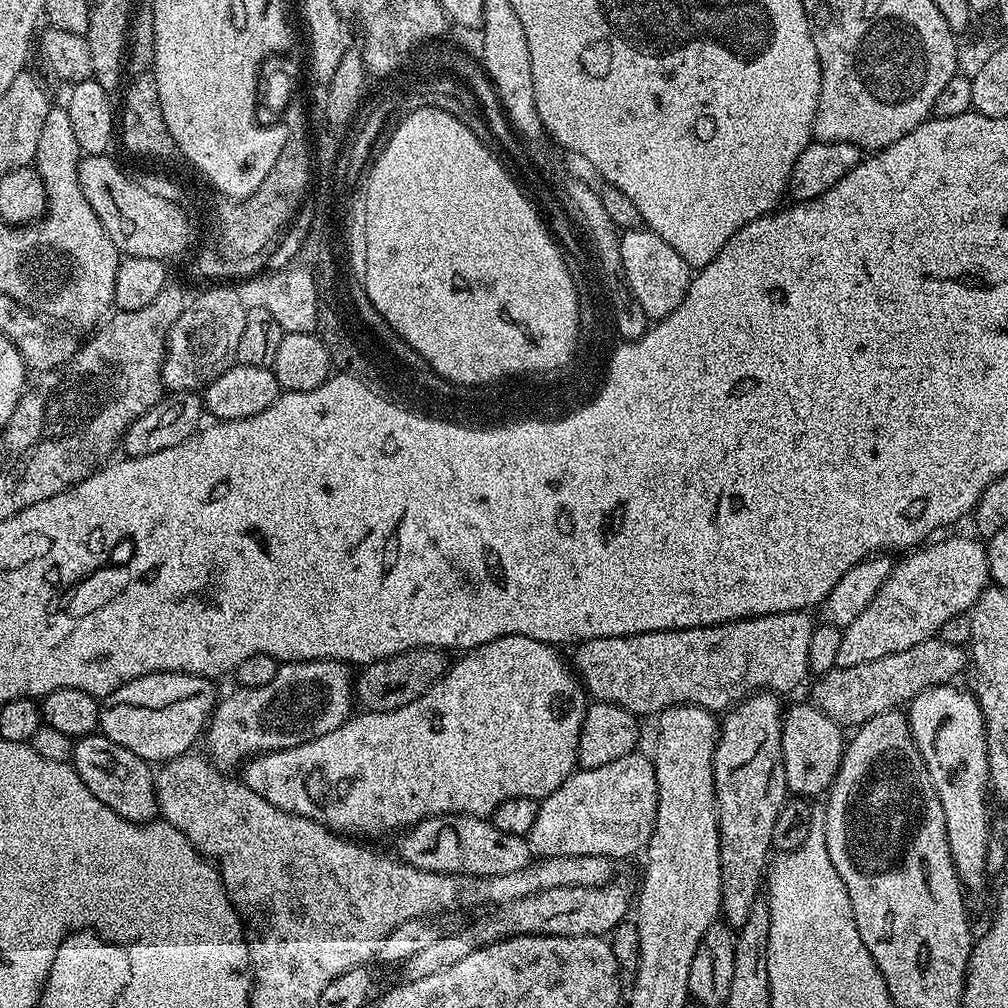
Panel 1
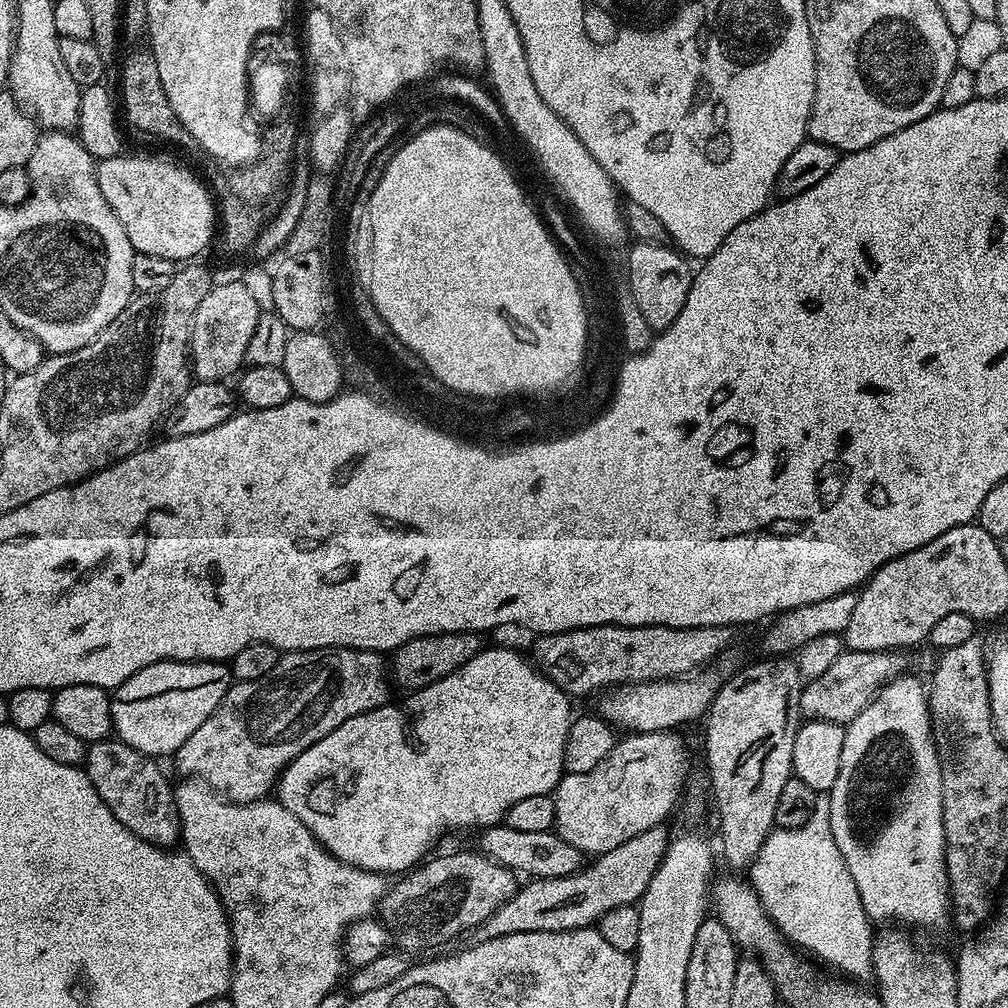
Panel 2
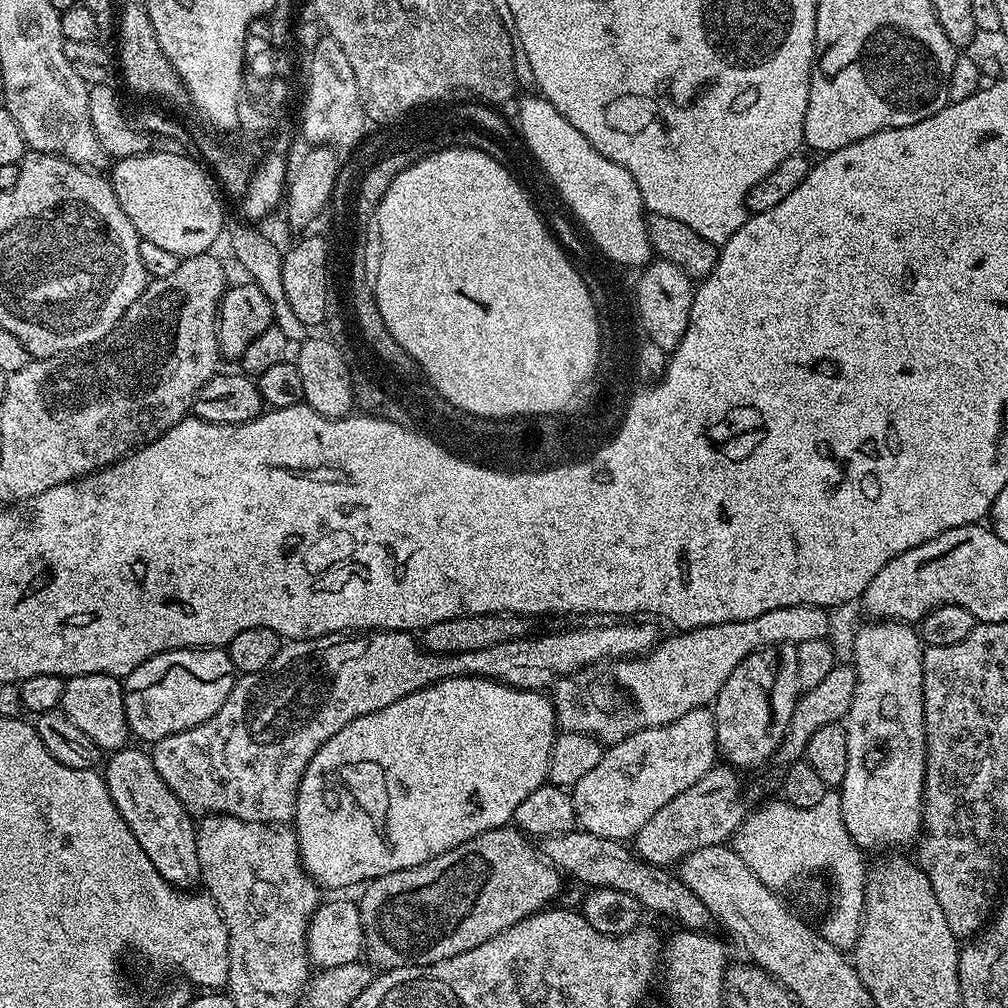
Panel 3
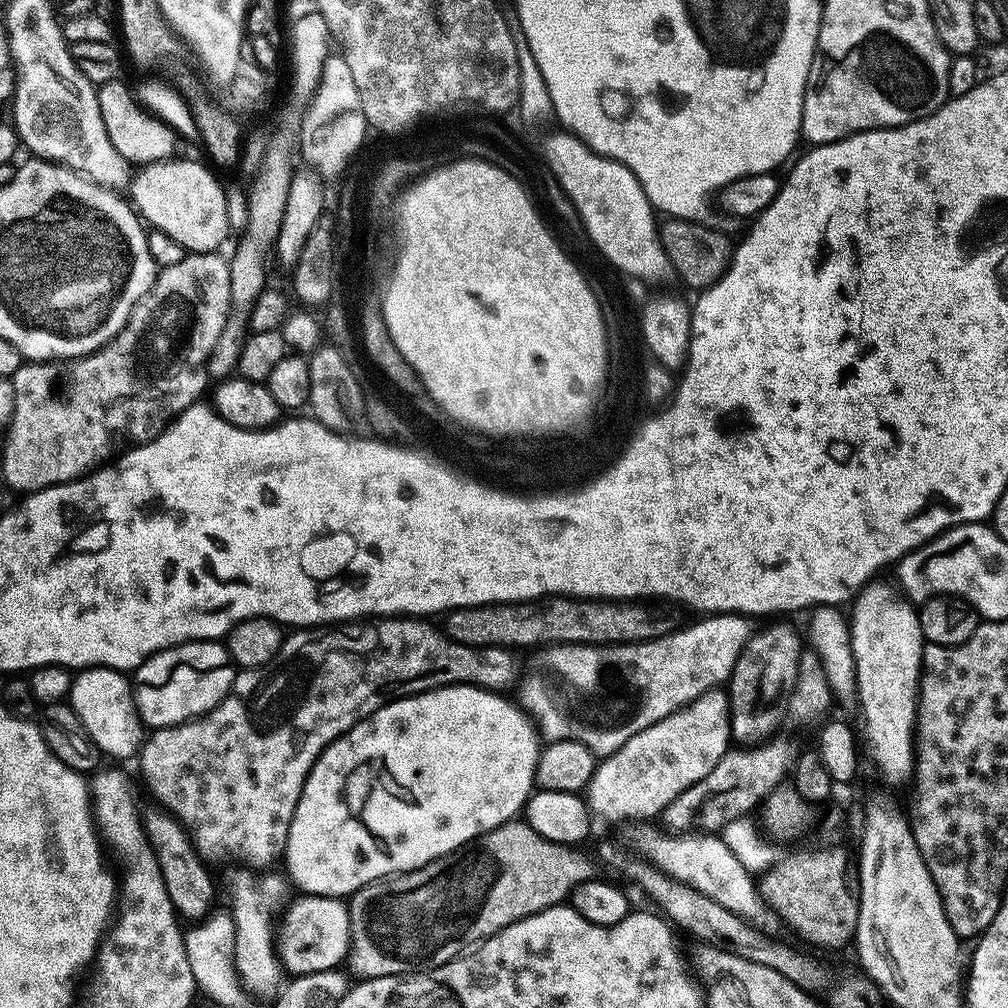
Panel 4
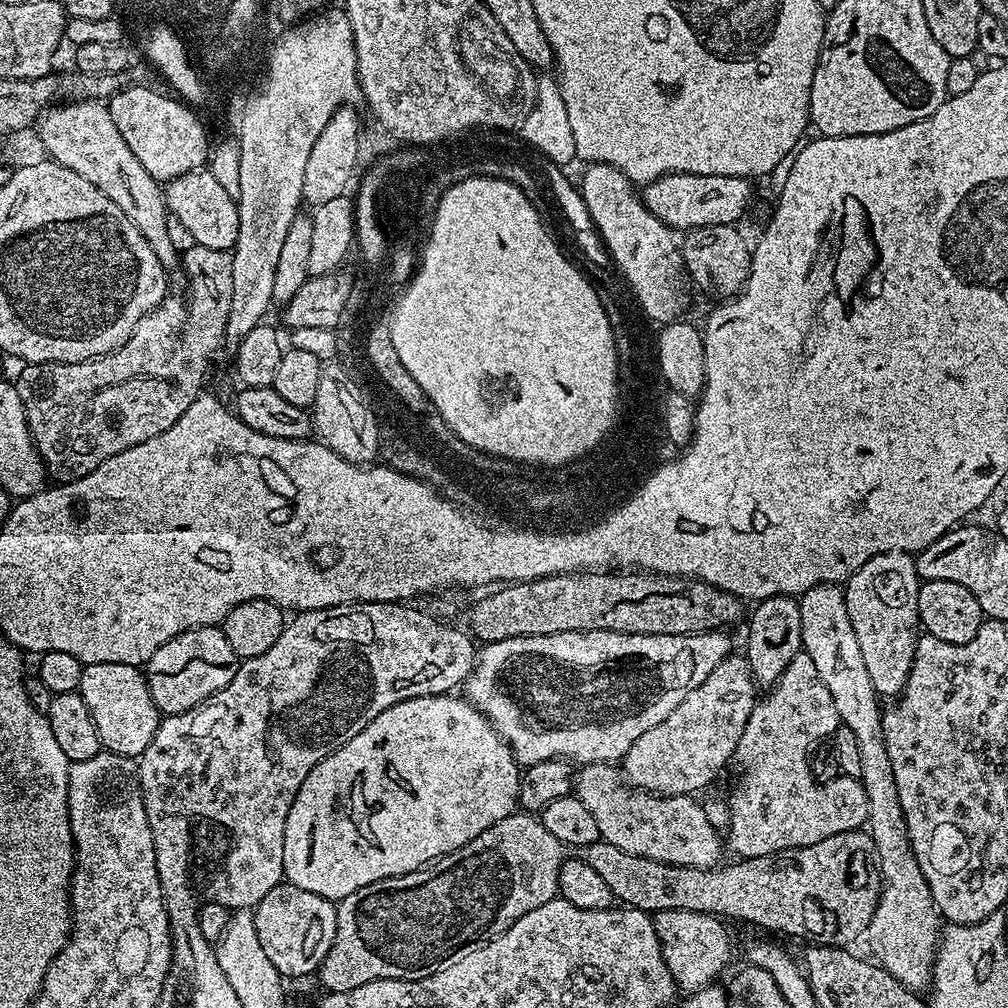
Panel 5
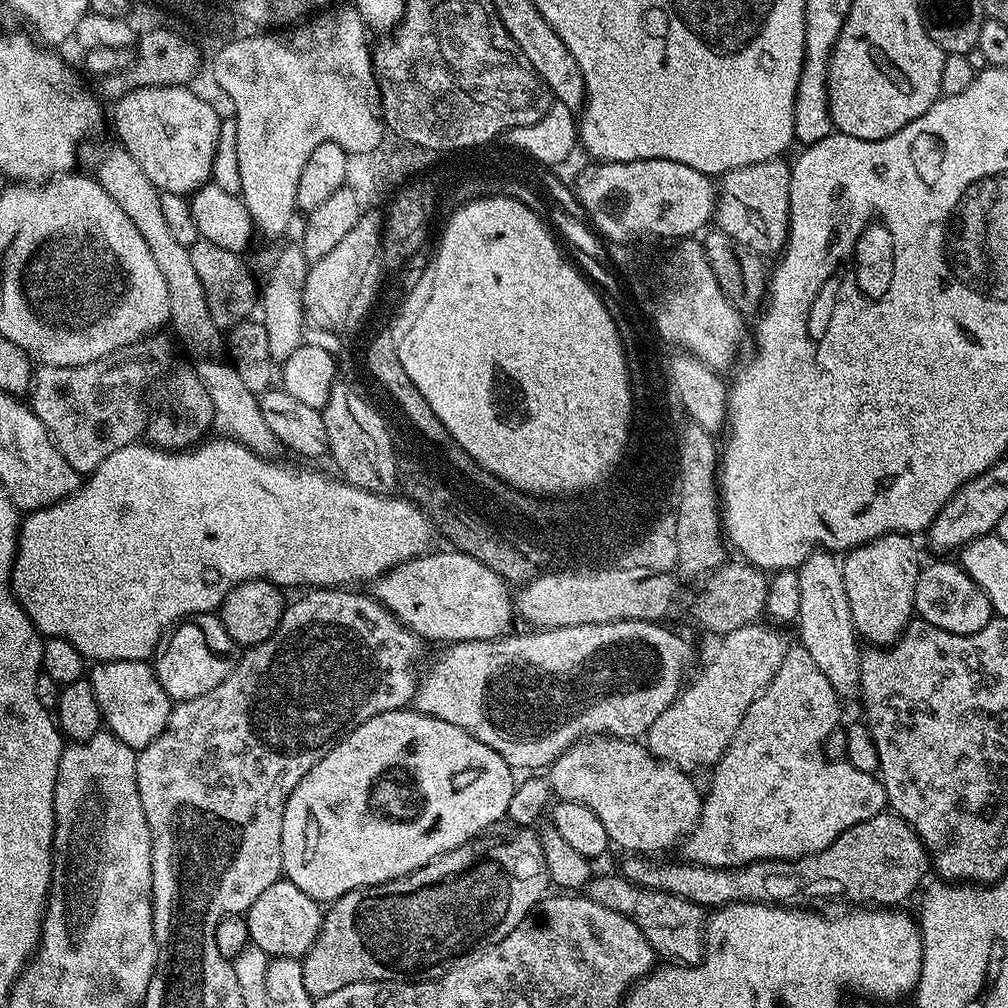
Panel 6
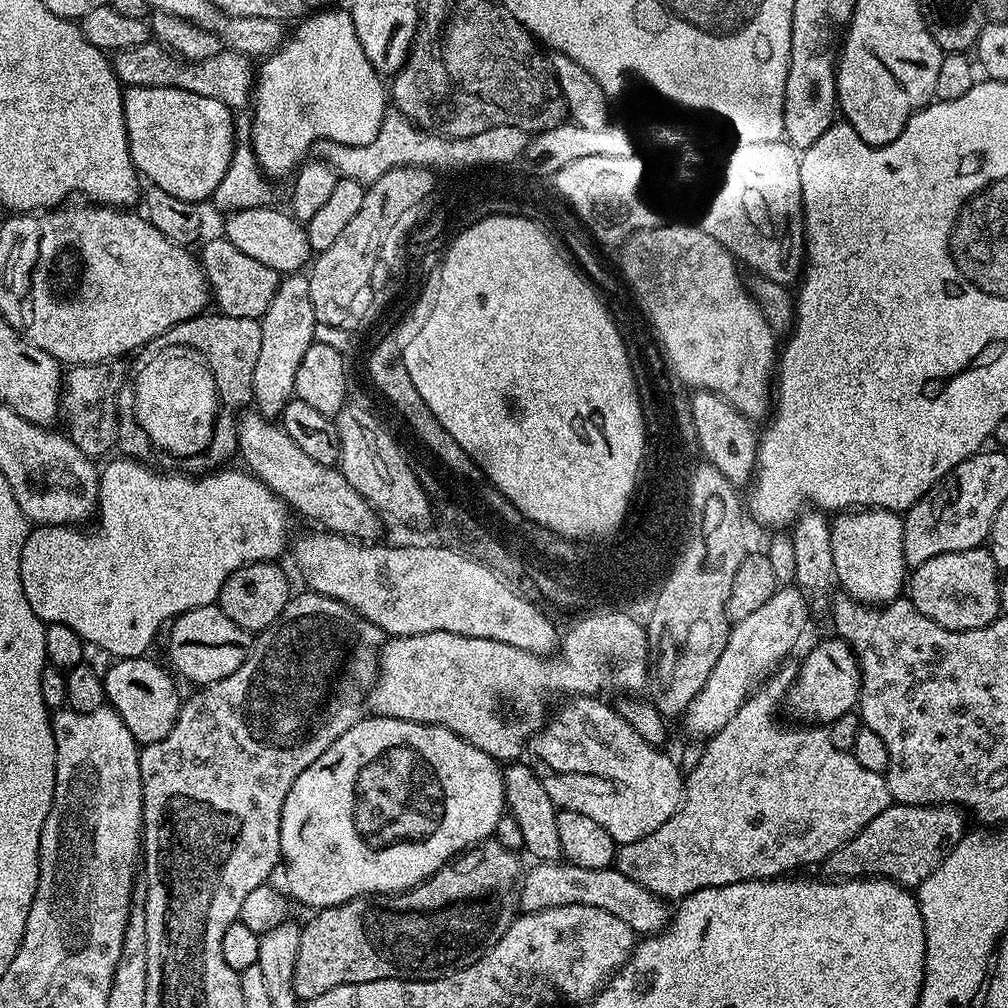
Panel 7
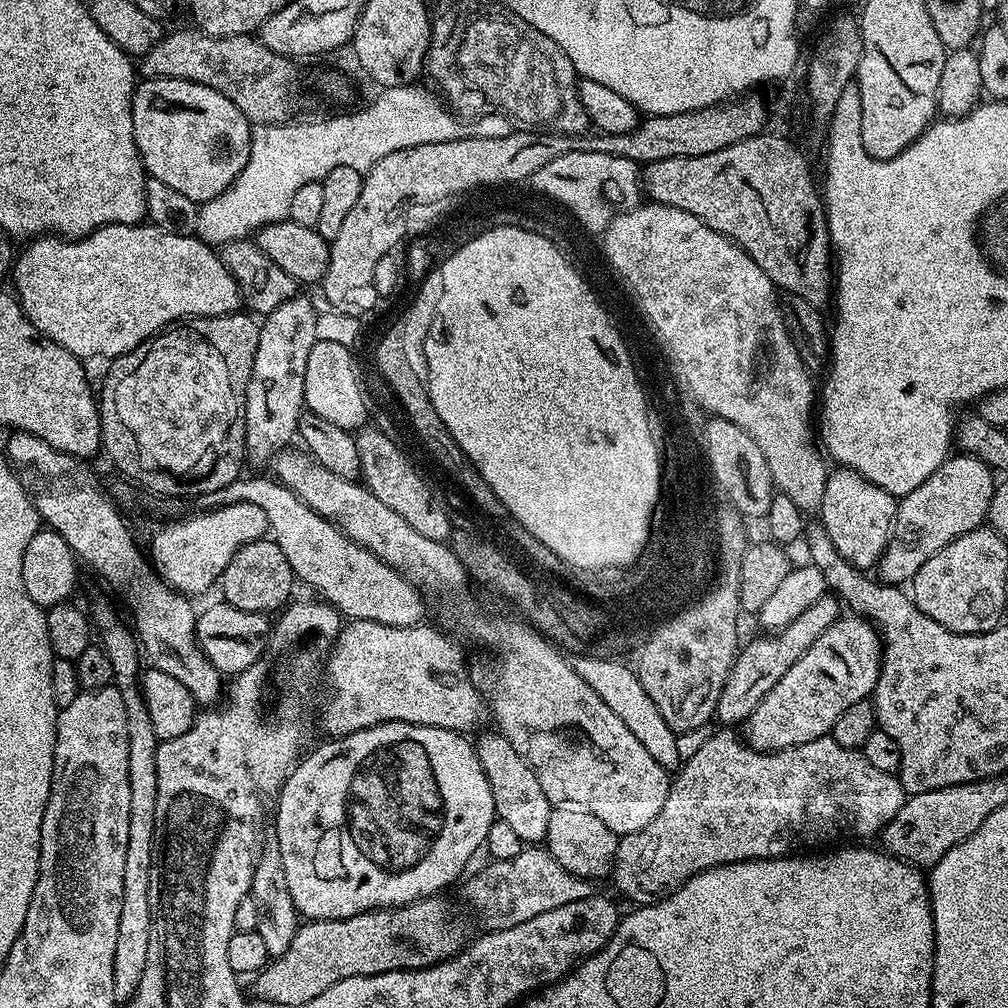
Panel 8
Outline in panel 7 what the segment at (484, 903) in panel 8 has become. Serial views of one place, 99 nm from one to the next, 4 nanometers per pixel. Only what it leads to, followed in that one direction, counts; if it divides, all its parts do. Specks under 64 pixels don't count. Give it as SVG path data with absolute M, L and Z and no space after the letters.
M536 862L533 868L523 873L518 889L518 908L521 913L550 910L554 906L598 906L598 910L606 910L606 914L614 914L614 918L622 918L626 926L630 926L637 934L659 934L668 927L670 919L669 905L656 896L646 886L638 886L638 882L630 882L626 874L622 874L615 866L610 868L587 868L567 862Z

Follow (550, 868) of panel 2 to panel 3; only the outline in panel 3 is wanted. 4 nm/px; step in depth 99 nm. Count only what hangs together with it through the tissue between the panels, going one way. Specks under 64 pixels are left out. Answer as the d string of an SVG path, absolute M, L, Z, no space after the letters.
M583 830L567 832L561 836L550 836L543 841L542 855L548 863L560 869L565 877L573 876L580 884L588 884L589 889L613 888L622 890L634 897L641 909L657 912L660 916L669 916L677 920L679 927L684 930L704 930L707 924L713 923L710 910L690 890L679 875L672 876L667 867L649 864L640 859L639 855L627 852L625 845L618 840L598 838Z

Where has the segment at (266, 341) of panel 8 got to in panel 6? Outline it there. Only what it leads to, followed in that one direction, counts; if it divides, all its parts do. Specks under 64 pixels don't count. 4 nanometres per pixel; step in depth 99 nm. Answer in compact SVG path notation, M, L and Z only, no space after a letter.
M299 243L288 244L276 256L276 261L272 264L272 269L268 272L268 281L263 281L262 291L258 296L258 308L262 315L262 322L266 326L266 334L270 341L270 354L273 361L283 362L298 350L298 346L304 343L306 325L304 322L304 311L302 310L302 290L306 290L306 274L308 273L308 259L306 254L300 249Z

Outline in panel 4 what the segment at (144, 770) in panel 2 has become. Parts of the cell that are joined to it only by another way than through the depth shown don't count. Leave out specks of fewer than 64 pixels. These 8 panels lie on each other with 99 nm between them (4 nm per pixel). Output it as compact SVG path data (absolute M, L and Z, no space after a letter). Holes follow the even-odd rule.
M164 810L145 811L142 819L148 840L158 858L162 878L166 882L166 894L172 896L172 905L185 921L199 922L213 911L212 903L216 900L216 884L212 881L209 865L200 859L192 837L175 816ZM185 916L185 917L184 917Z

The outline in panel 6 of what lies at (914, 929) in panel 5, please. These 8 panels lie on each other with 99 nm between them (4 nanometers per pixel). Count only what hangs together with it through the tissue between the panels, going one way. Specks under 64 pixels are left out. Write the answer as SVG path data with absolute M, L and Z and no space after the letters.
M817 550L802 562L798 569L798 618L795 627L800 627L799 647L814 658L818 670L830 678L837 696L855 697L860 687L861 645L856 645L858 633L850 614L850 598L846 598L843 563L833 553Z

